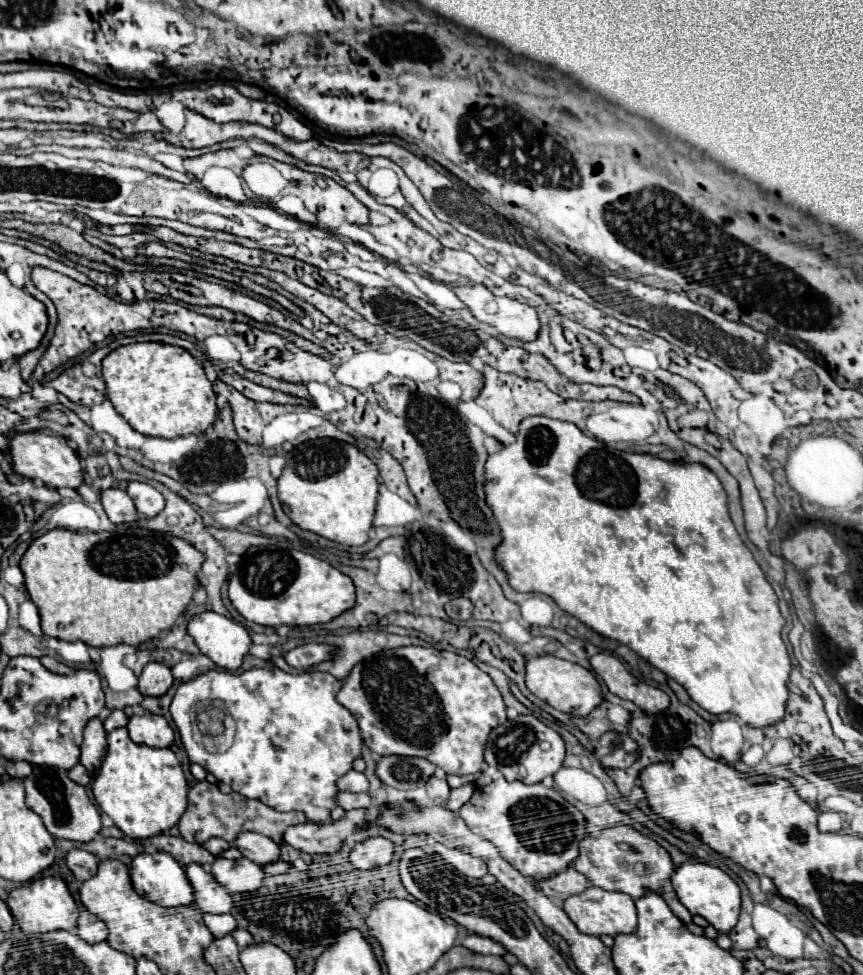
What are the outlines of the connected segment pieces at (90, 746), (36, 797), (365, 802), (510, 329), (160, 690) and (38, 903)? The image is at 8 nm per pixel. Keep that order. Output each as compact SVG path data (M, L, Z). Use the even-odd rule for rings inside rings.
M92 718L84 728L84 742L80 746L80 764L96 774L100 770L102 758L106 756L106 730L100 718Z
M34 766L34 772L24 780L24 784L26 784L26 806L44 820L48 832L54 838L90 842L94 836L100 834L102 822L98 808L90 802L86 790L68 778L66 770Z
M338 792L336 794L336 804L344 810L354 810L354 808L368 808L372 804L368 794L352 794L352 792Z
M464 286L464 288L454 288L454 294L472 310L474 318L484 322L484 324L490 324L494 326L502 336L508 336L508 338L518 338L522 342L532 342L538 338L538 332L540 332L540 320L538 320L538 314L532 306L528 304L522 304L522 302L516 302L512 298L500 298L500 296L494 296L488 288L484 286Z
M148 662L138 678L138 690L144 696L162 696L170 686L174 678L166 664L162 662Z
M38 878L30 884L14 888L8 896L8 908L10 908L16 924L28 934L50 932L50 930L76 932L78 906L66 888L66 882L60 878Z

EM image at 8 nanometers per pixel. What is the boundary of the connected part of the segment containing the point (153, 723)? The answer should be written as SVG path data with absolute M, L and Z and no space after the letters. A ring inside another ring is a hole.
M132 716L126 728L136 744L152 748L170 748L174 744L174 730L164 716Z

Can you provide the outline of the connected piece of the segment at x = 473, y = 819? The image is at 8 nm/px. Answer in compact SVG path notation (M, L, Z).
M500 778L488 786L476 788L472 798L460 808L458 814L474 834L492 842L498 848L500 856L528 880L546 880L570 868L578 858L578 844L586 836L586 820L578 808L566 802L554 788L546 788L542 784L528 786L520 780L508 782Z

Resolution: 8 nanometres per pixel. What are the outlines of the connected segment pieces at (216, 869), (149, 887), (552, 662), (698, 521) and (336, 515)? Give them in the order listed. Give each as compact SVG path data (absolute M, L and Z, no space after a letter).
M216 858L210 872L230 894L254 892L262 886L262 880L266 876L264 868L250 862L248 858L240 858L240 860Z
M166 852L132 858L130 876L134 890L160 906L190 906L194 890L180 864Z
M536 656L526 662L526 686L528 690L550 704L552 708L572 714L572 716L588 716L600 702L600 684L594 678L594 674L578 664L572 664L568 660L560 660L556 656Z
M532 416L522 420L516 444L502 446L492 452L486 462L486 500L500 524L504 542L496 548L496 558L508 574L510 586L516 592L538 592L550 596L564 612L576 616L598 634L630 646L638 656L676 680L688 696L710 714L736 714L752 728L772 726L784 718L788 700L788 678L792 672L788 650L782 642L784 616L778 608L778 598L768 584L764 572L756 564L752 552L738 536L726 504L726 492L714 472L702 464L672 464L650 454L624 454L604 446L600 440L586 436L574 424L552 420L546 416Z
M318 438L292 448L278 478L278 498L288 518L302 530L346 546L362 546L374 520L378 498L378 468L356 446Z

